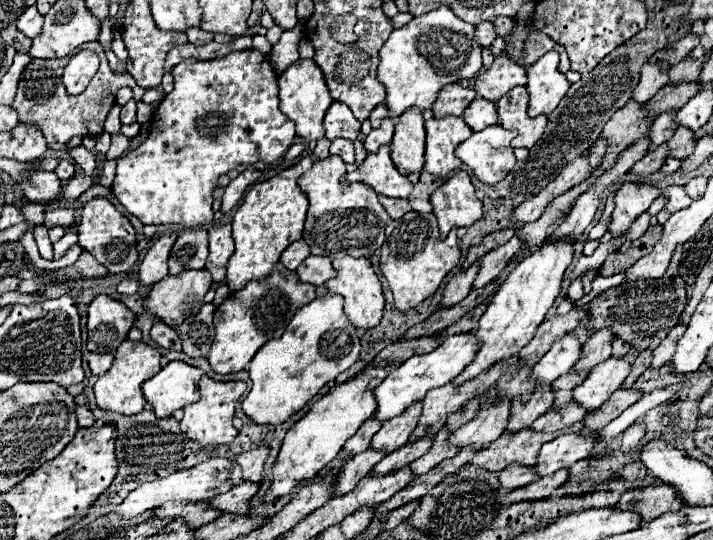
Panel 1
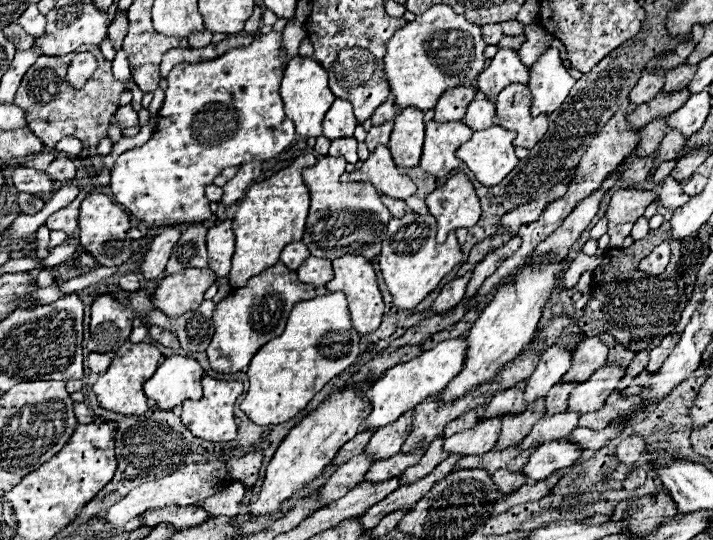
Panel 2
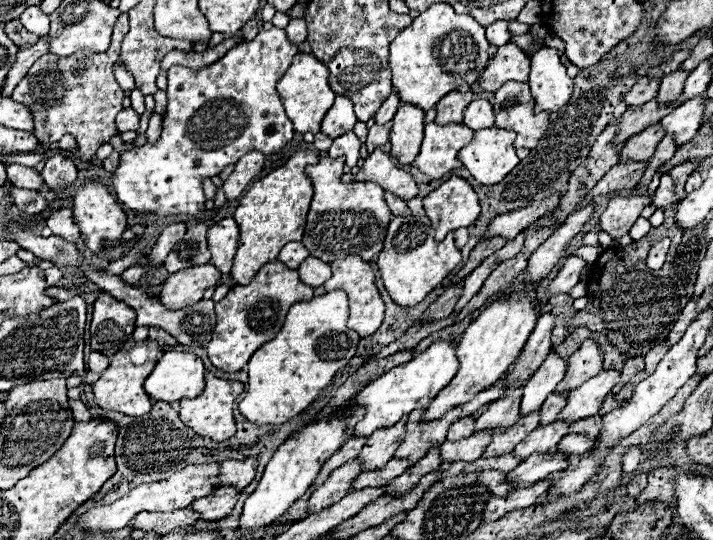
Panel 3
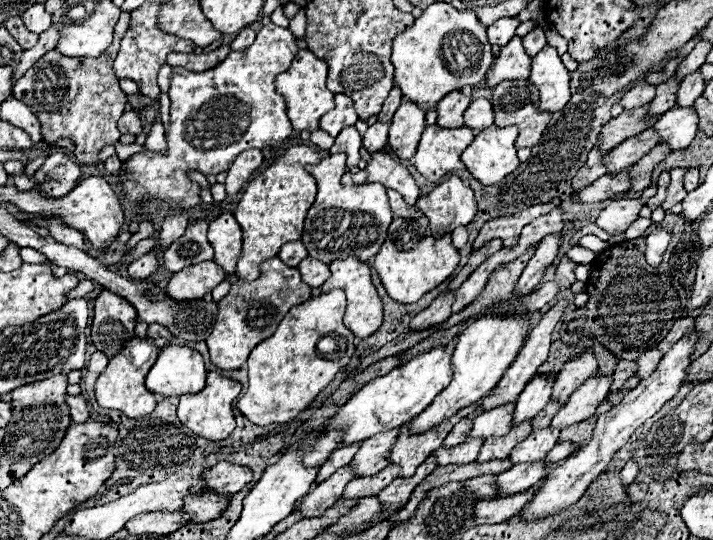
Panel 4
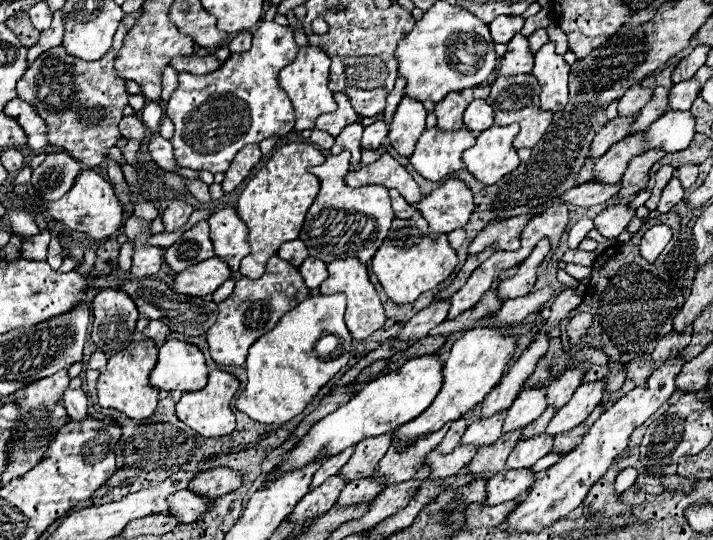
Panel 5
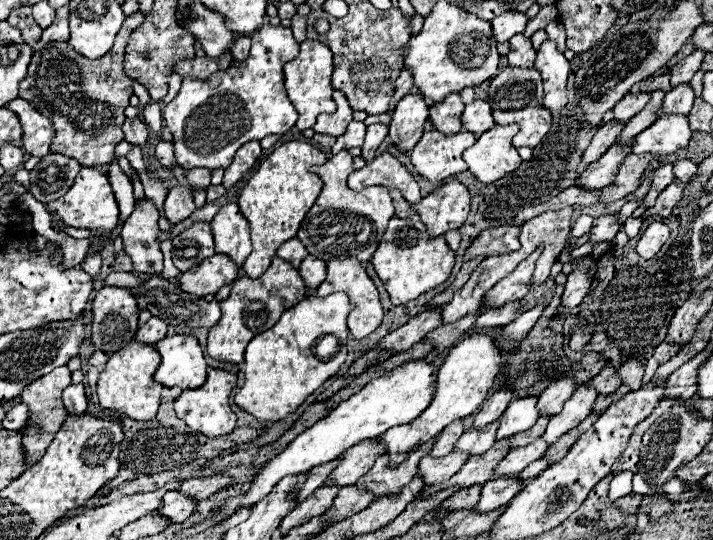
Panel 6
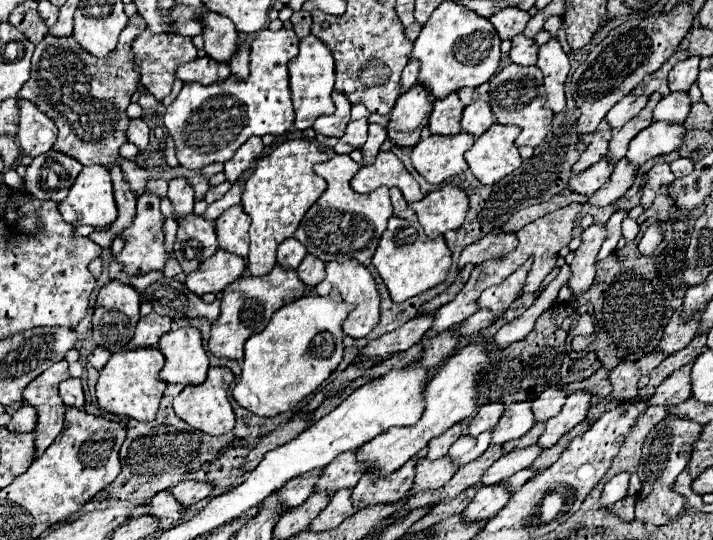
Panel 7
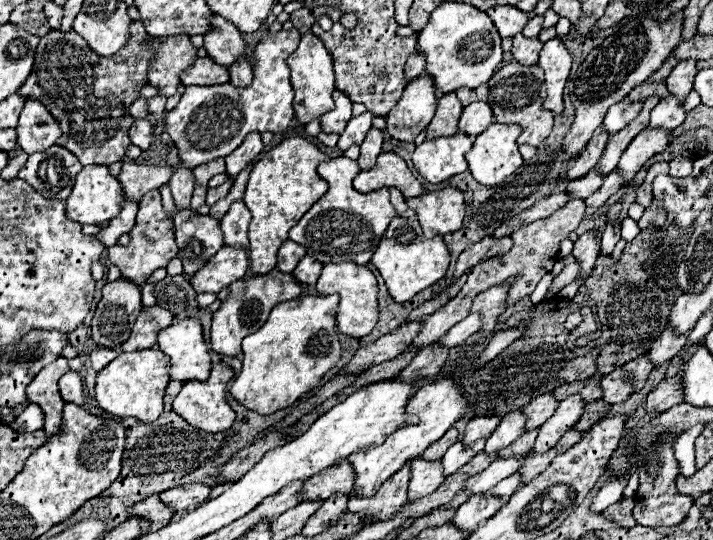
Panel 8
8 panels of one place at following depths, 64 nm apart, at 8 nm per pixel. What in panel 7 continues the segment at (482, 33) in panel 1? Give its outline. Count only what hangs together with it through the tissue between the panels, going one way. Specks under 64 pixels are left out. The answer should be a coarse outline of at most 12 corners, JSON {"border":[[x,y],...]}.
{"border":[[502,8],[490,16],[502,40],[522,34],[530,14]]}

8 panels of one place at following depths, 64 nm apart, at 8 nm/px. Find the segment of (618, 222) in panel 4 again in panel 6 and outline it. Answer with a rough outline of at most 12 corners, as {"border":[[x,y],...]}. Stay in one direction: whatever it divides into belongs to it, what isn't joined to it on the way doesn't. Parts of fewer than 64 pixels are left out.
{"border":[[616,214],[600,216],[590,228],[590,244],[614,240]]}

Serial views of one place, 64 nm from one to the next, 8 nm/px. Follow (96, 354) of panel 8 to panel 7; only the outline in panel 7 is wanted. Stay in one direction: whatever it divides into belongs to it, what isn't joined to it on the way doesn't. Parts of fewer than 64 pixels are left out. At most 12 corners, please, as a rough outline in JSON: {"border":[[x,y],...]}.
{"border":[[104,348],[96,350],[88,356],[96,370],[102,370],[112,354]]}

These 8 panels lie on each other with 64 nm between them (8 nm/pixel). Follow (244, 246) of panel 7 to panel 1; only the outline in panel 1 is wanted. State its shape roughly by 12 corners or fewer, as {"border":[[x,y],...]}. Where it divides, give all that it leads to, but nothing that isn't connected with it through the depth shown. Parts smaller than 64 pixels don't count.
{"border":[[230,224],[210,228],[206,270],[214,282],[226,276],[234,254]]}

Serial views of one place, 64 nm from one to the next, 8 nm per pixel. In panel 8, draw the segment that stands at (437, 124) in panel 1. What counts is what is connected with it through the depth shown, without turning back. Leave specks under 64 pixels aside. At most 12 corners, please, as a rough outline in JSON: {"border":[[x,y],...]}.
{"border":[[474,136],[426,140],[412,152],[430,184],[468,170]]}

